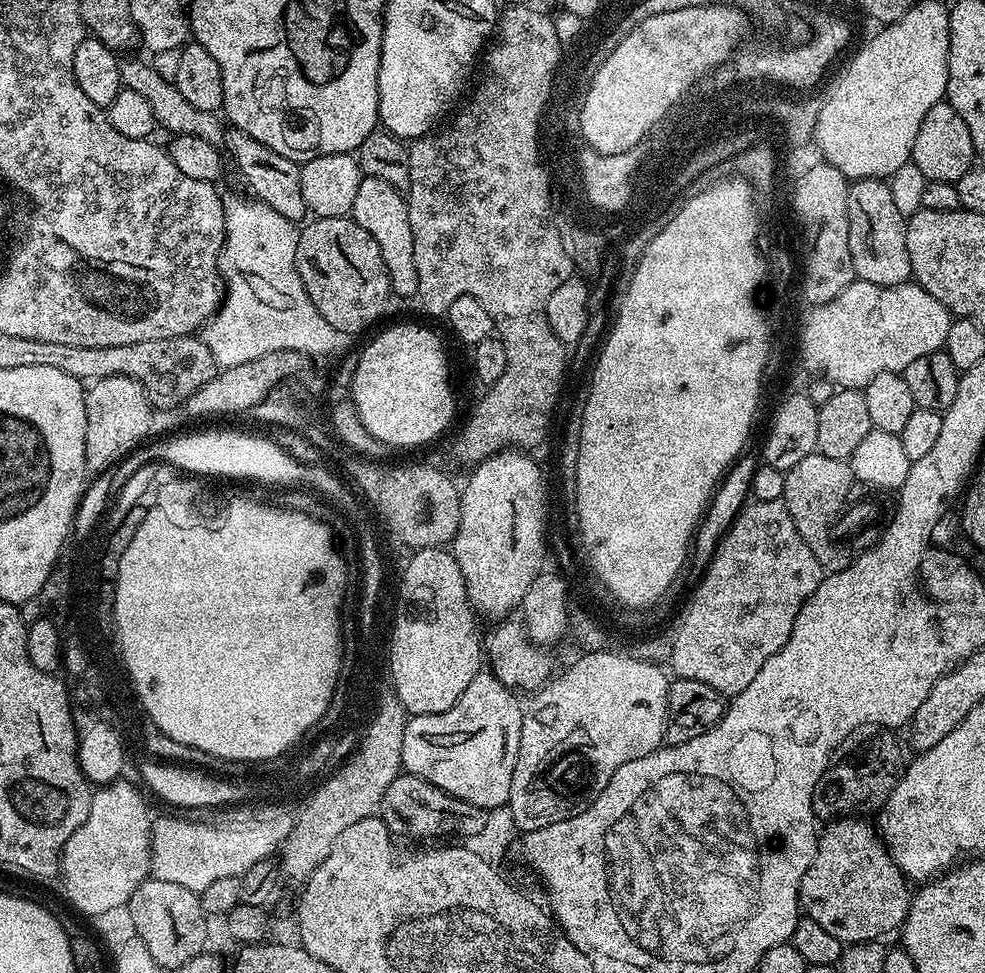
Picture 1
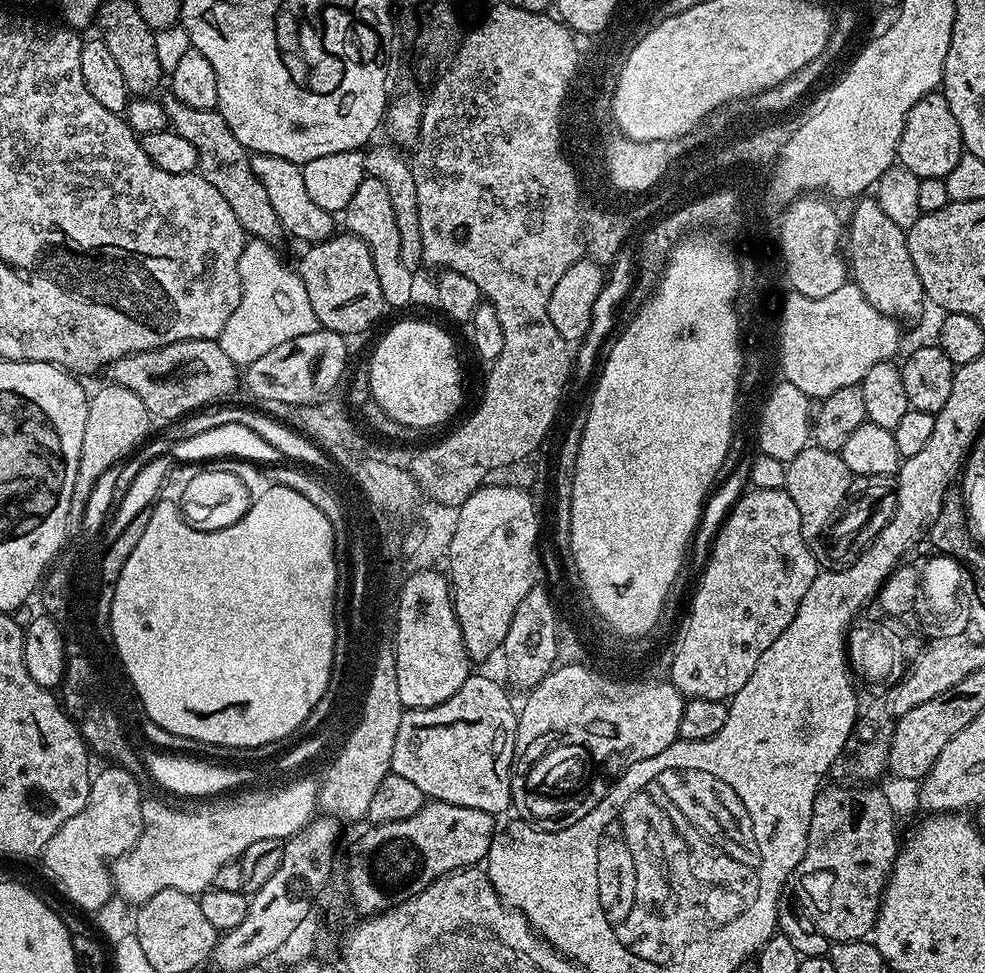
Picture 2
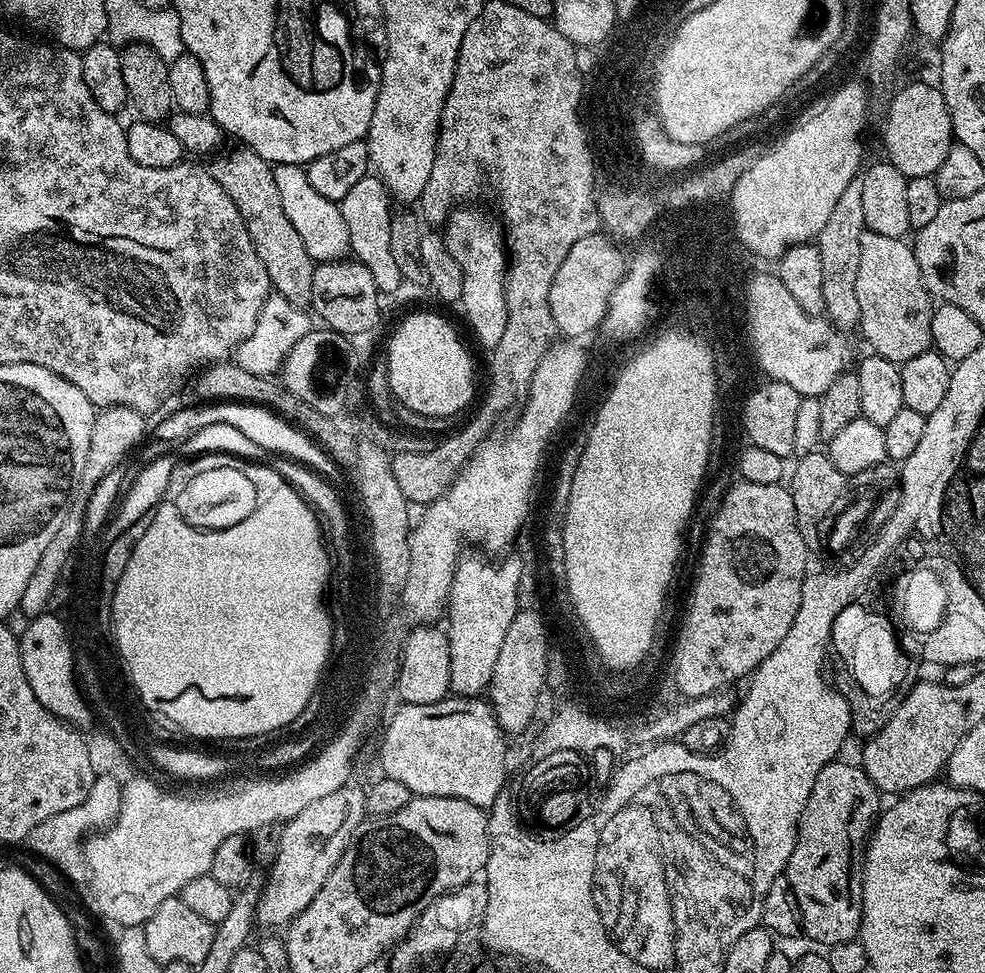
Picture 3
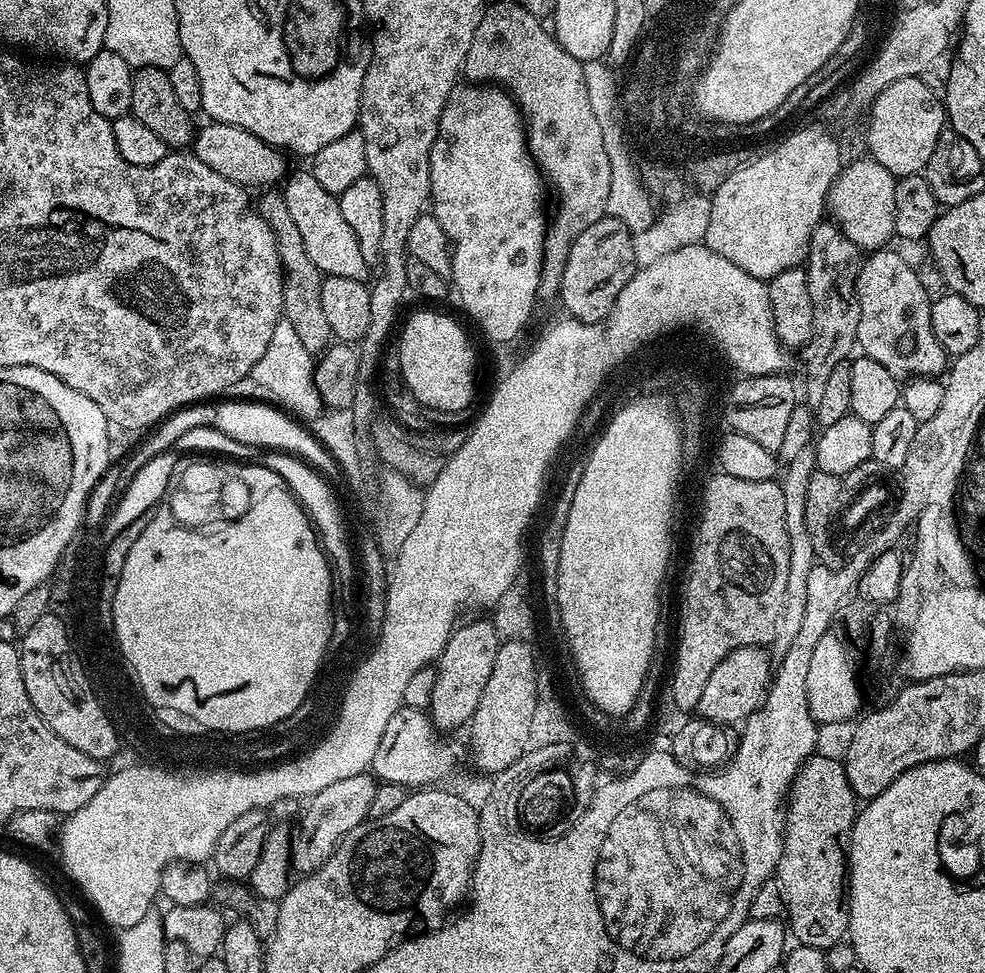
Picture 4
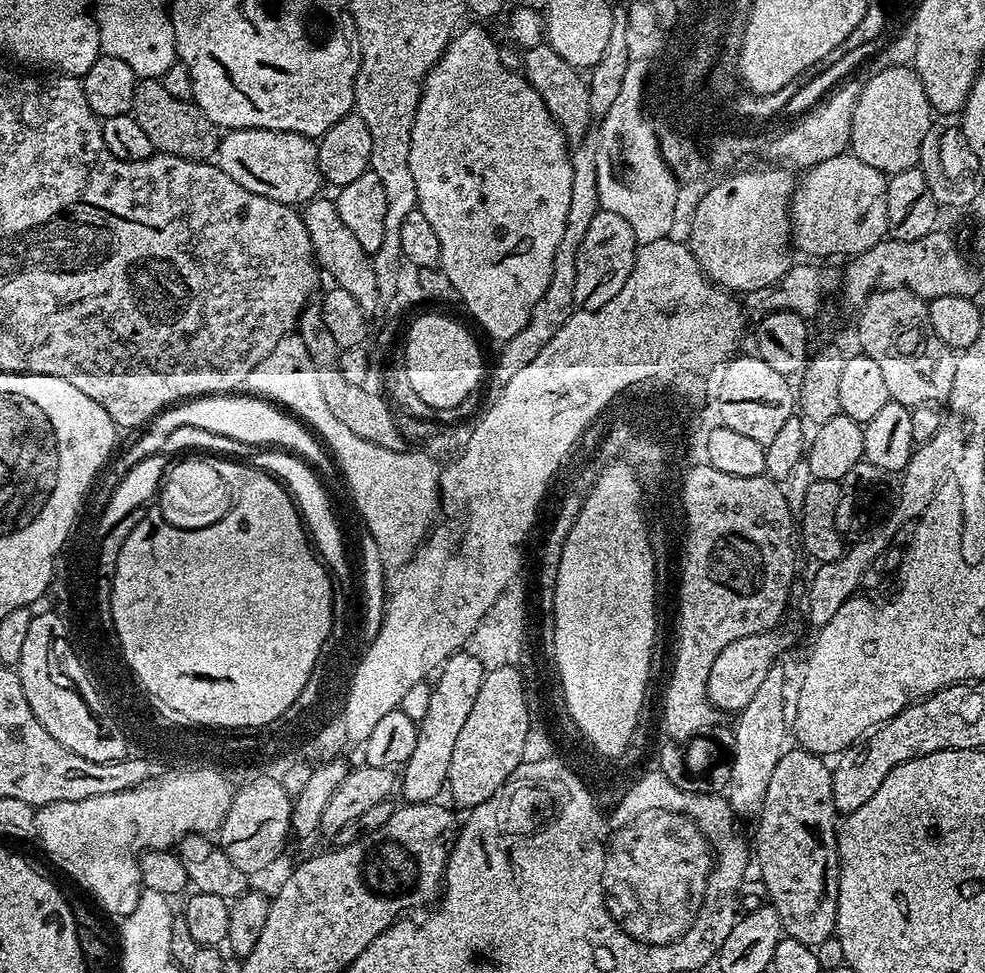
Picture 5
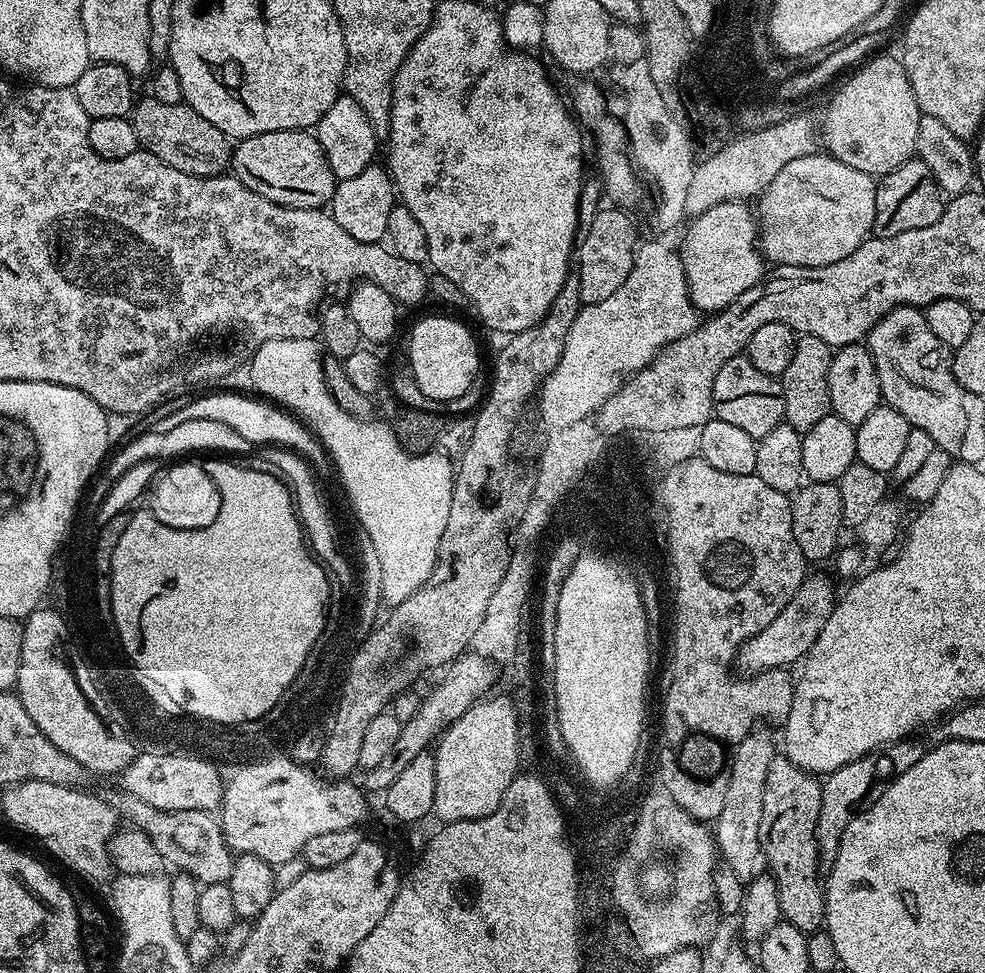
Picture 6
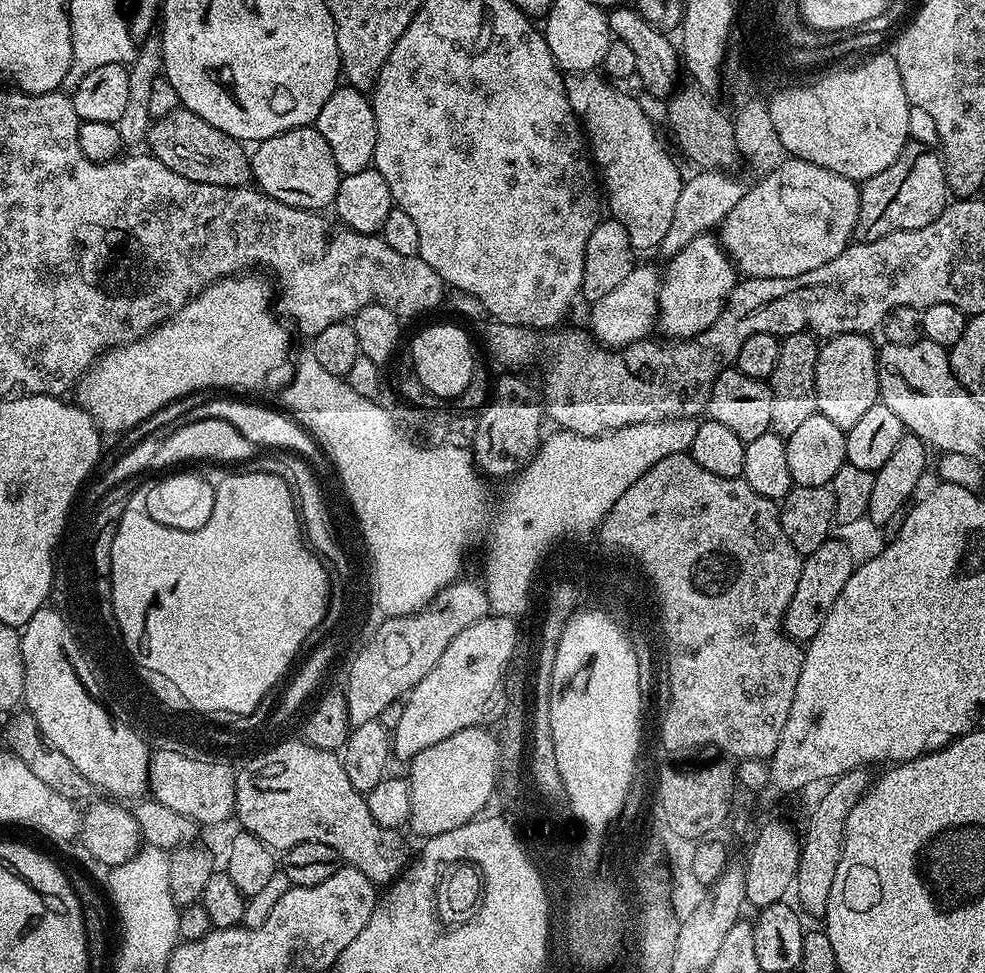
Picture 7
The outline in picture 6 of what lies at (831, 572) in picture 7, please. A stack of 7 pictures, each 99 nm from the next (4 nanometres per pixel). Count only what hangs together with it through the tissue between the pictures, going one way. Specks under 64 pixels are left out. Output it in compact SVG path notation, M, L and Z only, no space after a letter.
M805 575L794 598L790 598L790 602L782 606L782 614L778 614L778 618L774 618L774 622L770 622L766 630L750 638L740 648L740 653L736 655L735 667L741 673L755 674L771 668L787 669L788 664L794 663L795 660L796 663L803 661L814 642L818 642L818 634L822 634L822 626L826 626L826 618L830 618L830 614L835 610L837 599L838 588L836 592L835 586L826 577Z

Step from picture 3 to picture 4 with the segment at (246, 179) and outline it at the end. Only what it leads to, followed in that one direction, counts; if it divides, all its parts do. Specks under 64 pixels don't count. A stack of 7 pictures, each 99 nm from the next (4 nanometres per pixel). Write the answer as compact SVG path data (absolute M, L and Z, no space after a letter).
M268 190L261 200L258 200L258 207L266 226L276 239L276 249L281 266L284 267L284 289L282 290L282 306L284 307L282 316L294 326L294 331L298 334L302 346L313 354L319 354L333 343L334 337L330 330L330 322L326 319L326 313L322 310L322 282L324 276L310 262L310 254L306 254L306 245L302 242L302 234L294 222L294 217L287 208L283 195L276 190Z

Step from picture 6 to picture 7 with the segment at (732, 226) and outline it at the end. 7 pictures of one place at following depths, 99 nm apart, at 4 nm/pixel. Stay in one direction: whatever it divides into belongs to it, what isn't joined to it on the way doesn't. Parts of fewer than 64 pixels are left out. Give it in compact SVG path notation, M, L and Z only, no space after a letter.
M705 234L694 238L676 256L667 261L668 269L663 269L660 281L660 310L658 313L659 331L664 331L665 337L673 341L688 340L691 336L702 334L722 314L724 301L735 290L738 283L738 273L728 258L728 253L720 246L715 235Z

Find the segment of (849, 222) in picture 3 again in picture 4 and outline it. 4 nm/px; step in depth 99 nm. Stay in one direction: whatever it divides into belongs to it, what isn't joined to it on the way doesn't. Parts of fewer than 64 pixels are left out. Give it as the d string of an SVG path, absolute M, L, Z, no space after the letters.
M828 220L821 221L811 235L810 250L804 263L807 289L813 307L814 334L802 352L806 377L795 381L797 399L801 405L810 409L815 410L822 402L823 391L827 379L834 372L834 366L845 363L851 357L852 348L854 350L857 345L861 306L856 296L856 282L861 263L860 249L846 238L839 225Z

